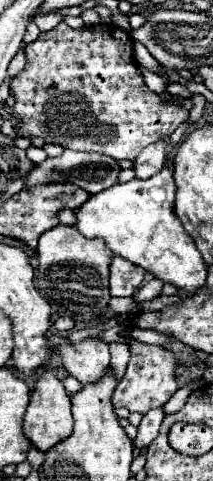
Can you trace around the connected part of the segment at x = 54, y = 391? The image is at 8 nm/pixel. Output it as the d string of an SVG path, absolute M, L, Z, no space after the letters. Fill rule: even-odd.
M50 368L42 372L42 378L36 382L36 390L32 392L30 406L24 414L24 434L40 452L48 452L52 446L68 438L72 432L72 412L70 412L70 396L64 390L62 382L54 376Z

